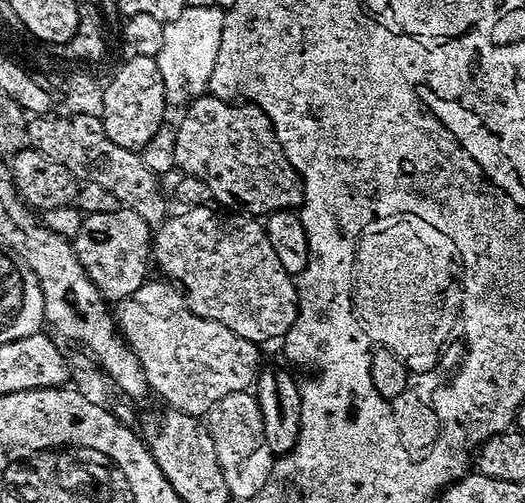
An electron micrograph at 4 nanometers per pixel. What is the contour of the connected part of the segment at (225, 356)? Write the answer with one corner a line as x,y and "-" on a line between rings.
147,281
140,289
136,289
136,293
121,300
117,304
118,311
116,307
116,326
127,345
134,350
142,366
147,388
153,394
155,391
167,403
167,408
183,411
188,417
202,417
212,409
212,405
216,405
216,401
220,401
220,397
253,388
260,370
260,347
232,333
232,329
220,325
220,321
208,321
192,313
182,294
169,281
161,282

